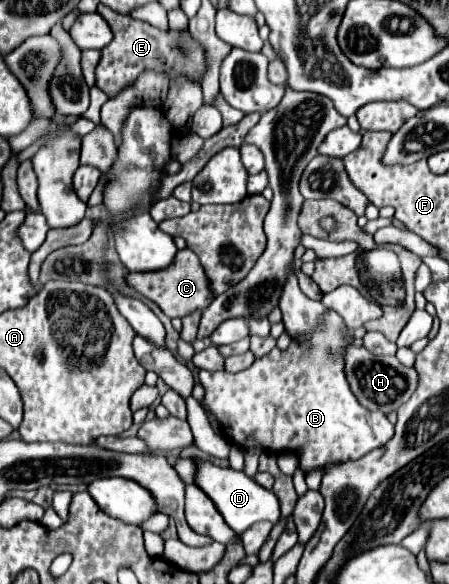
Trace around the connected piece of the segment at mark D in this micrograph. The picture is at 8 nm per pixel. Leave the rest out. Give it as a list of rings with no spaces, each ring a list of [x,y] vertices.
[[[195,460],[199,464],[199,472],[197,472],[197,486],[205,490],[205,494],[215,502],[217,510],[221,512],[221,516],[225,518],[225,522],[237,532],[243,534],[249,526],[253,526],[255,522],[271,522],[275,524],[281,516],[281,508],[279,508],[279,500],[277,496],[259,486],[253,478],[245,476],[243,472],[237,472],[233,468],[219,468],[211,462],[203,462],[203,460]]]

